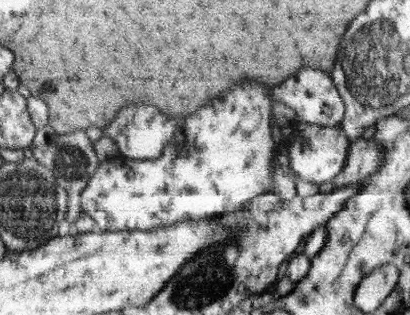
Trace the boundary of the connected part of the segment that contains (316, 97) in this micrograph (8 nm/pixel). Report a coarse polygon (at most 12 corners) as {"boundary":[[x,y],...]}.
{"boundary":[[304,68],[271,92],[296,121],[336,127],[345,103],[331,72]]}

